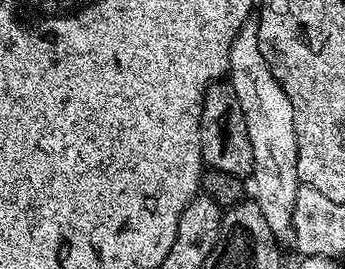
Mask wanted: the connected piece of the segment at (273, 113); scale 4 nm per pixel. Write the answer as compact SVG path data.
M254 23L241 26L237 38L233 38L229 50L229 83L241 102L241 114L245 118L245 130L249 130L249 142L253 145L253 170L249 177L255 183L253 198L269 222L275 239L280 242L290 241L293 233L293 206L297 202L300 190L297 174L297 130L293 126L293 106L273 74L265 54L261 54L259 30Z

